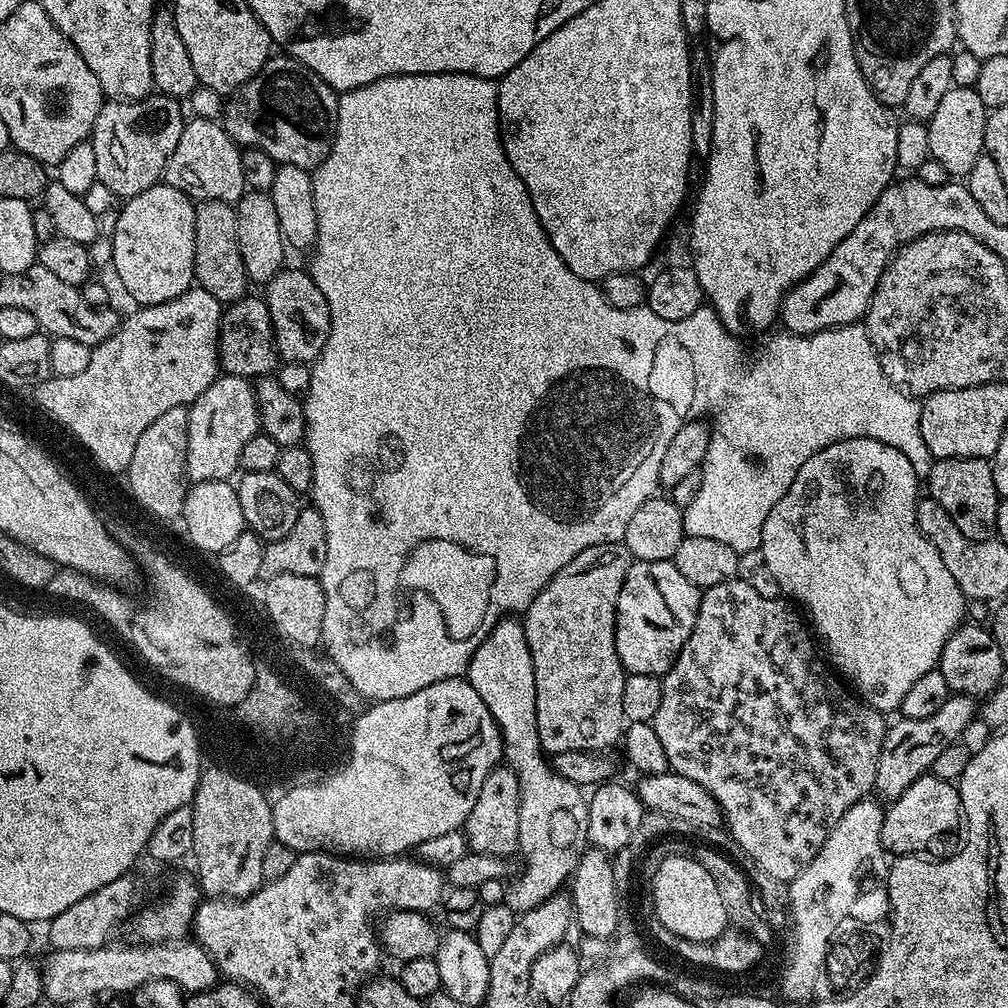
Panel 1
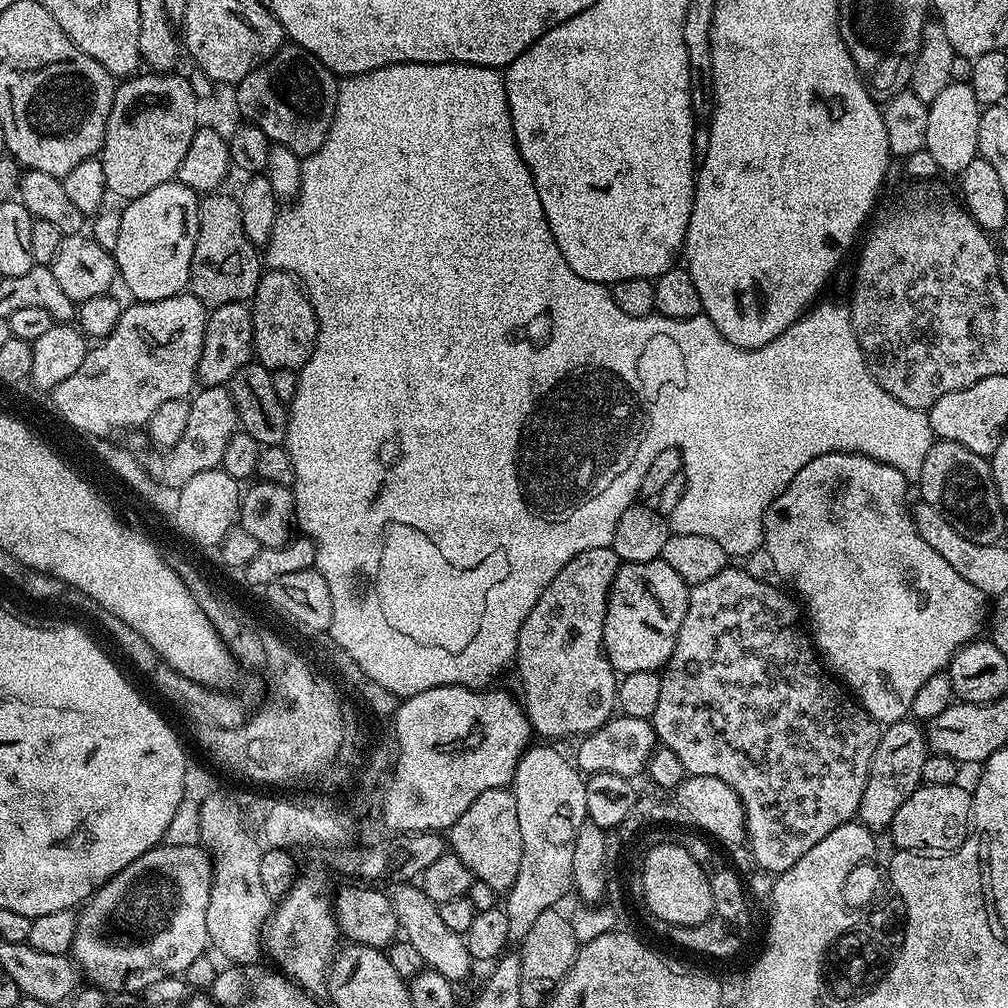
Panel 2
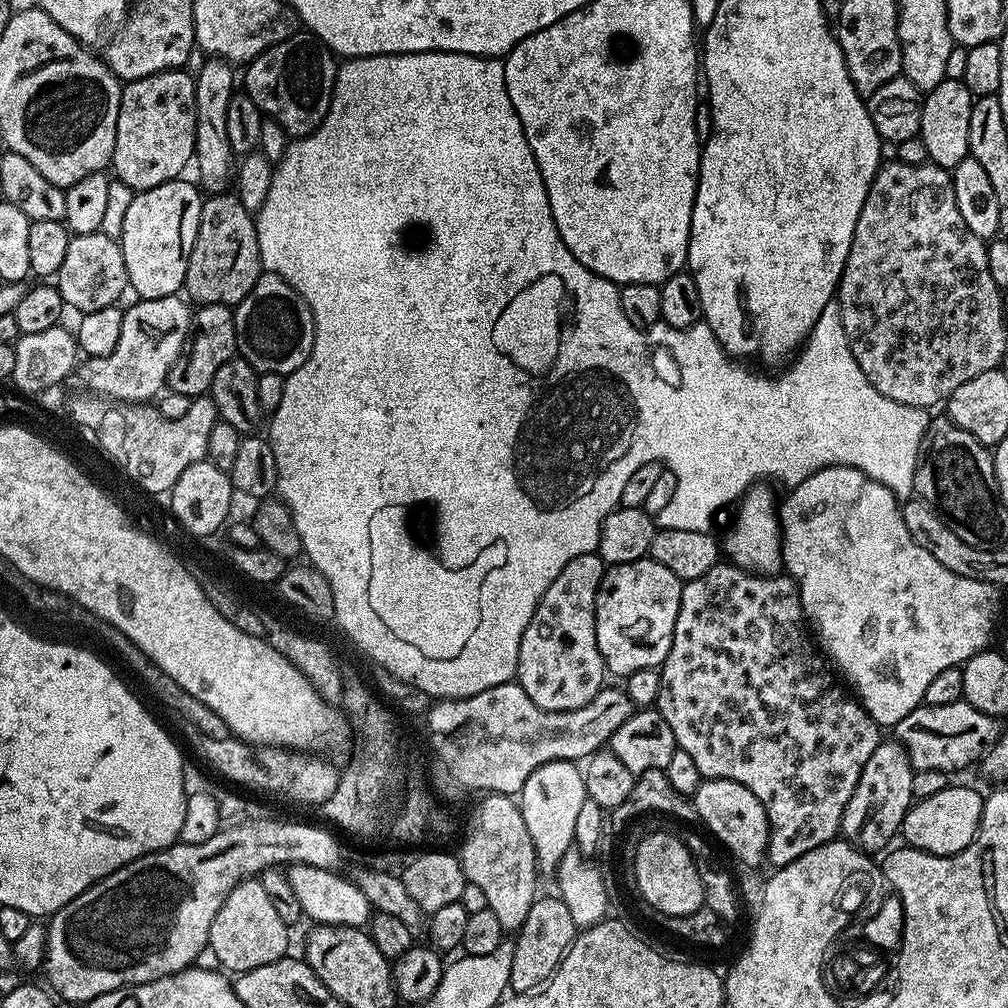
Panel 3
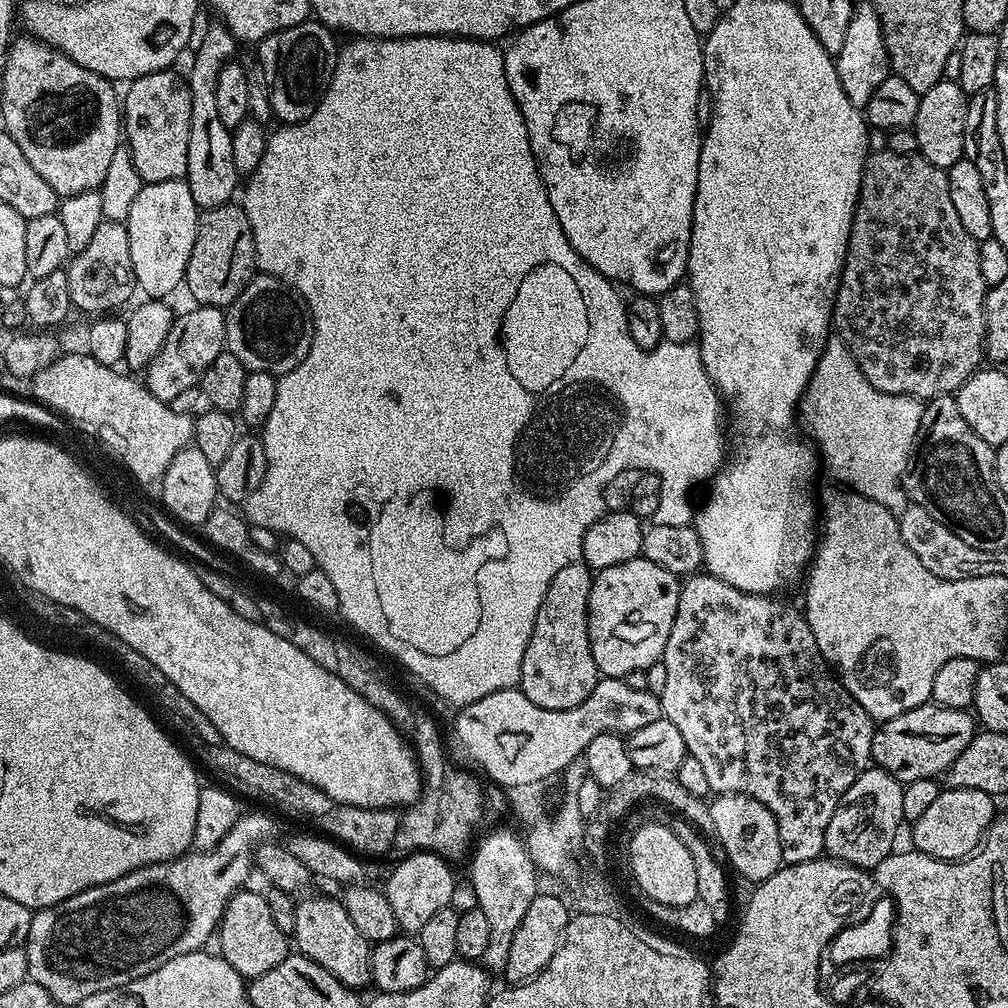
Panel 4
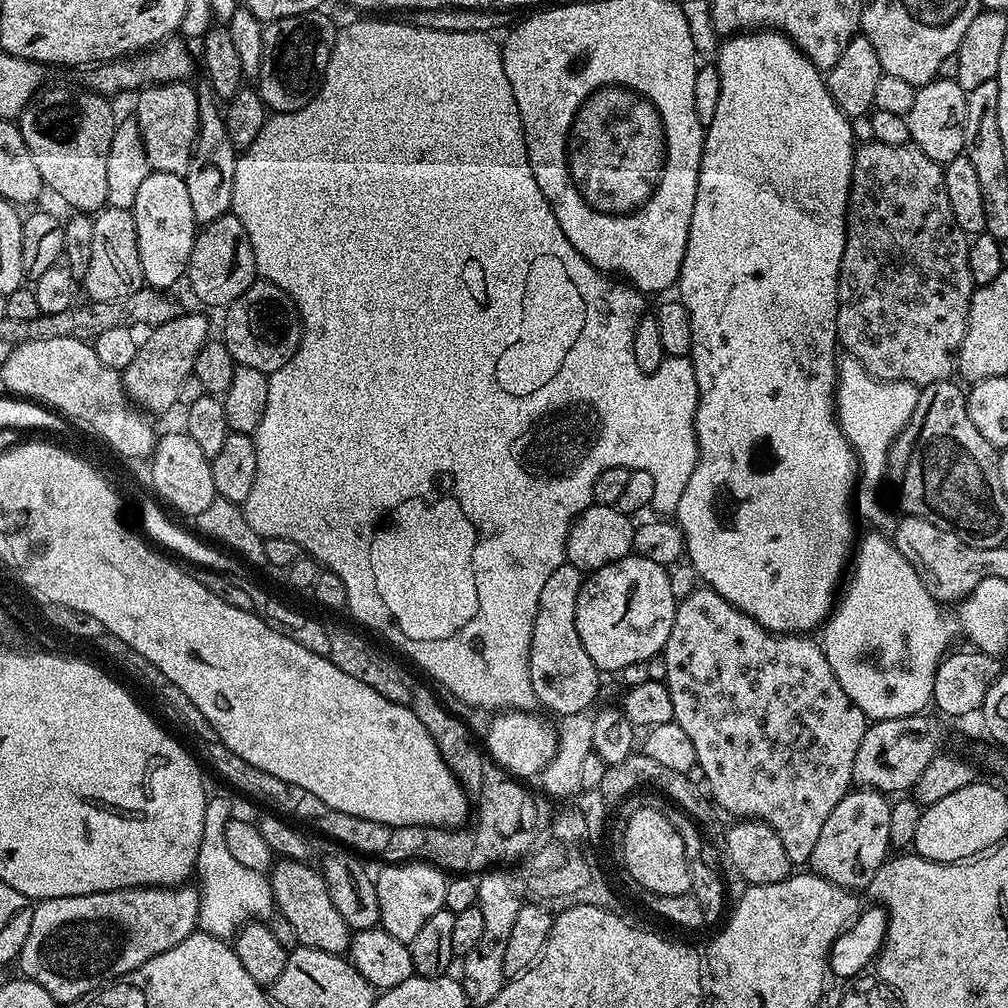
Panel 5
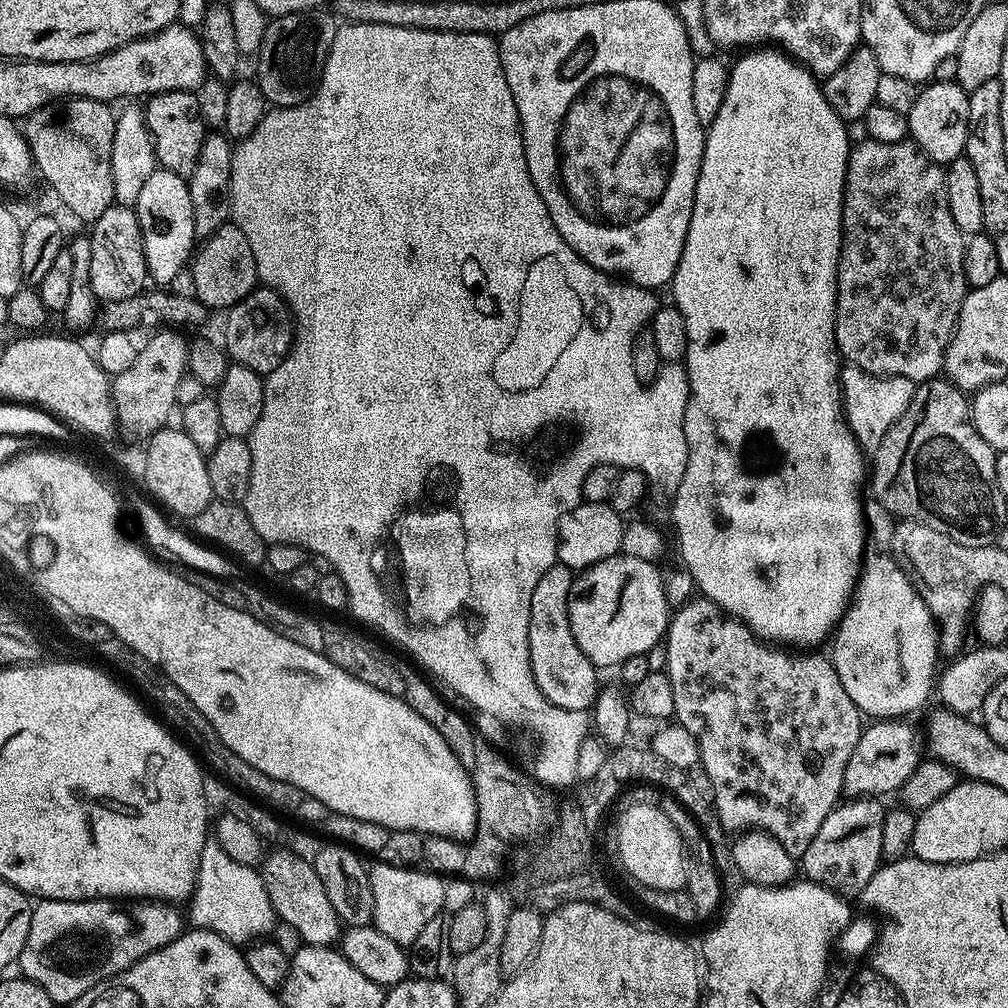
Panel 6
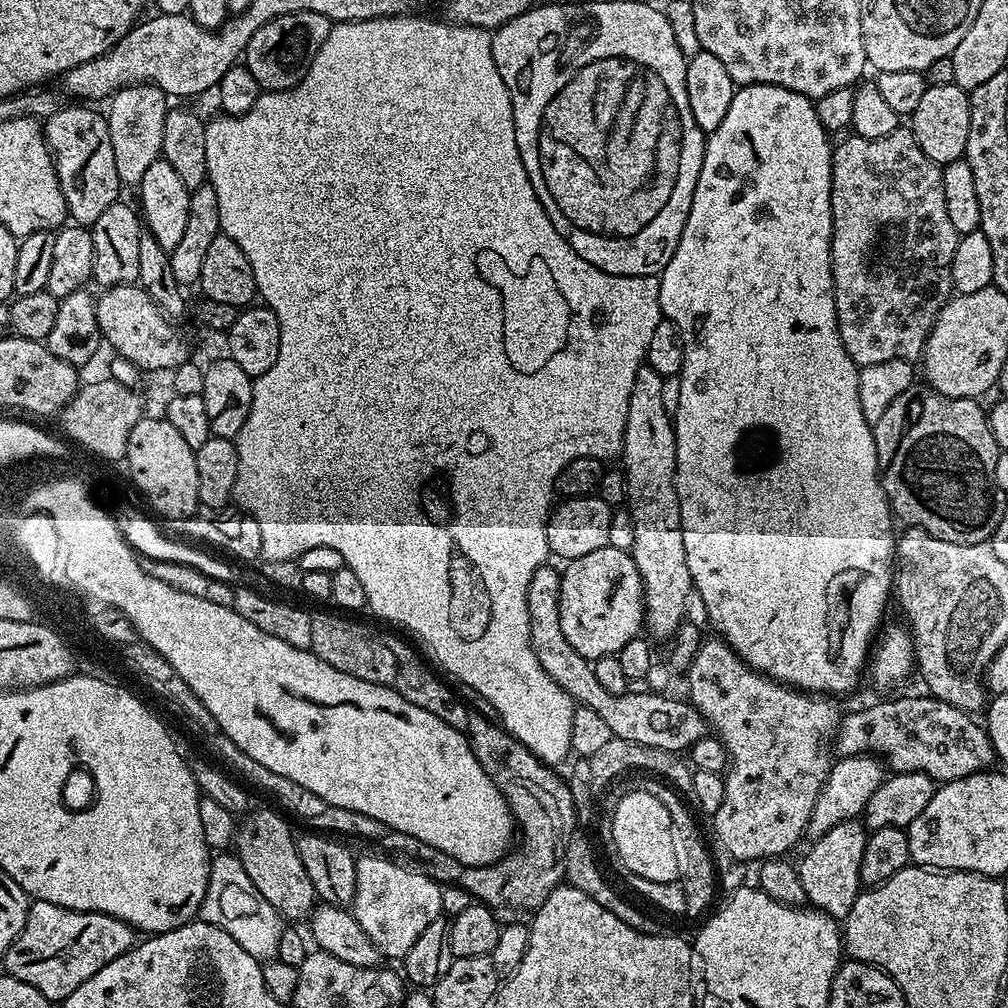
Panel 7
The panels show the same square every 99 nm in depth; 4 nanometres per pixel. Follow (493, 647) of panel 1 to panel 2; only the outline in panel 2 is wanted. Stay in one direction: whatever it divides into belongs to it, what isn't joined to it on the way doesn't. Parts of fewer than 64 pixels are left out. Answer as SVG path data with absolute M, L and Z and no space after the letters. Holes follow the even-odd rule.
M544 742L528 747L510 785L518 806L518 830L522 830L522 866L502 900L506 918L510 918L512 942L524 940L535 920L573 891L574 838L588 820L586 780L575 763L556 748Z

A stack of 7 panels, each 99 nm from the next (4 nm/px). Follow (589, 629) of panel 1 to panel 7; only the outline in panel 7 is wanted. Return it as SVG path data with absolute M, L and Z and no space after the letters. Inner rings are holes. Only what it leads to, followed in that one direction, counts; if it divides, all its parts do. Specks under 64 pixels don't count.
M546 562L538 570L534 570L526 594L532 649L542 670L546 670L546 674L550 674L550 678L554 678L554 682L558 682L558 686L562 686L562 690L579 707L595 710L606 721L606 726L610 726L613 736L640 743L647 748L677 754L683 753L683 748L684 751L691 749L692 744L706 734L706 721L687 699L671 700L671 695L651 690L629 690L622 696L609 696L606 690L602 690L602 686L598 686L598 678L594 678L590 661L578 654L578 650L574 650L574 646L570 646L570 642L566 642L566 636L562 634L560 573L559 567L551 568L551 563Z

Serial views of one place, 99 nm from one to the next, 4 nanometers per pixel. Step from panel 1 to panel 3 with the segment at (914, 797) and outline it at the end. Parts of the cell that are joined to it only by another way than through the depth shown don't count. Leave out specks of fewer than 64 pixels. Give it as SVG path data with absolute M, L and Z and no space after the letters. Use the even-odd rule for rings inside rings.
M950 786L946 790L938 790L938 794L933 794L931 798L916 800L912 807L904 816L904 826L902 829L903 843L909 848L917 848L923 852L929 852L935 856L953 856L958 854L976 837L976 831L980 829L980 819L984 809L984 796L976 793L972 788L956 788Z

